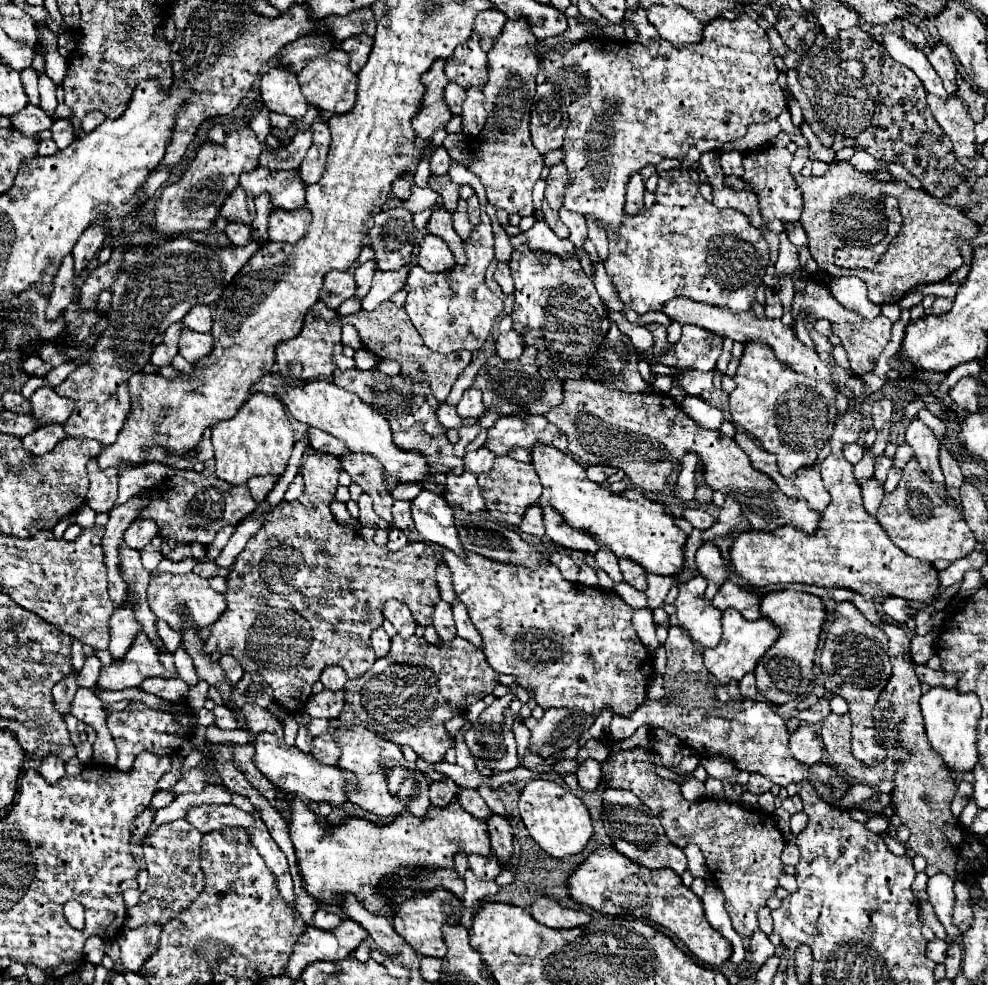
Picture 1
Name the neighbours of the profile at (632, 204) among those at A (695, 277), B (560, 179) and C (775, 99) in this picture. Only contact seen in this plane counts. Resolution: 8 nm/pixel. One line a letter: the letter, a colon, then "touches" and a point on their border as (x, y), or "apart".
A: touches (635, 214)
B: apart
C: touches (625, 193)

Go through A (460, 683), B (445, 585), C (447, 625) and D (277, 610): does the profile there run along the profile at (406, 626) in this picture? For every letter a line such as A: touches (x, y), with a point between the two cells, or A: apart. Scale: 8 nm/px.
A: touches (404, 637)
B: apart
C: apart
D: touches (403, 604)

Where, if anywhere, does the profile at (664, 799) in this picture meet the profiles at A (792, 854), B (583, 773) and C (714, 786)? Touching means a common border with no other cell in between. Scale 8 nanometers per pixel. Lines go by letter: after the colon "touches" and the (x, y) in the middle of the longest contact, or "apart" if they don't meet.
A: touches (780, 857)
B: touches (602, 771)
C: touches (715, 798)

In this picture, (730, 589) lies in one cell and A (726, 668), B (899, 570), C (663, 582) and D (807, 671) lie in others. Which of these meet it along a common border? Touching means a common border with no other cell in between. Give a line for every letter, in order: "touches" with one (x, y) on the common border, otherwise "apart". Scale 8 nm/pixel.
A: touches (742, 614)
B: touches (741, 579)
C: apart
D: touches (759, 607)

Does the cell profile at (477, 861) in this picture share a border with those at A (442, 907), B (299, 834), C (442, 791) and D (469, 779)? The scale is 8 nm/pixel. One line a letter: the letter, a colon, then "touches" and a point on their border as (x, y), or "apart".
A: apart
B: touches (480, 854)
C: apart
D: apart

